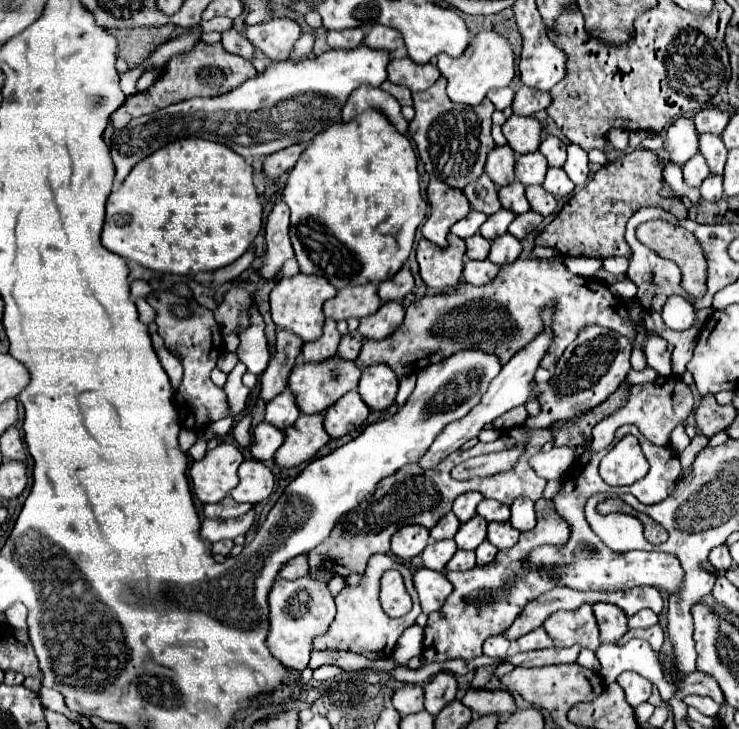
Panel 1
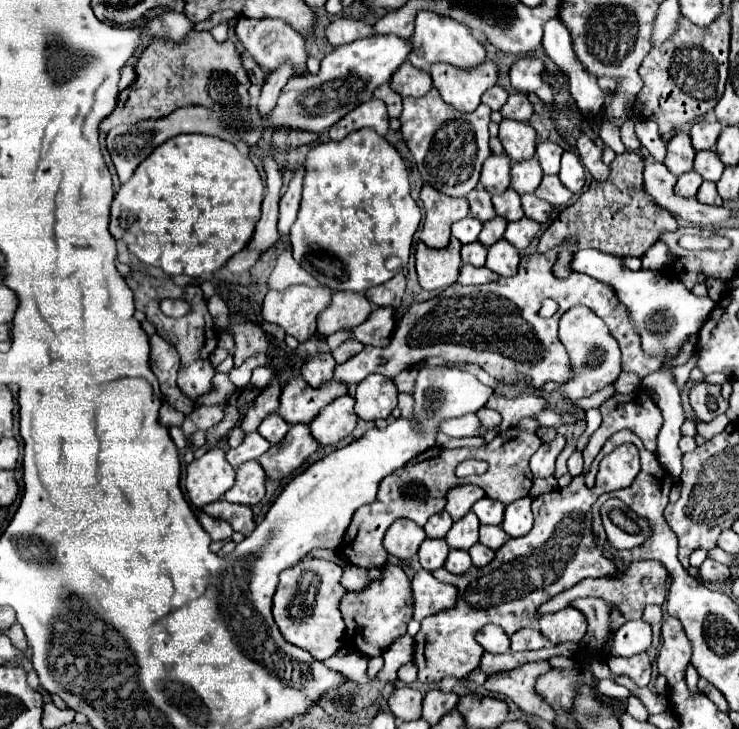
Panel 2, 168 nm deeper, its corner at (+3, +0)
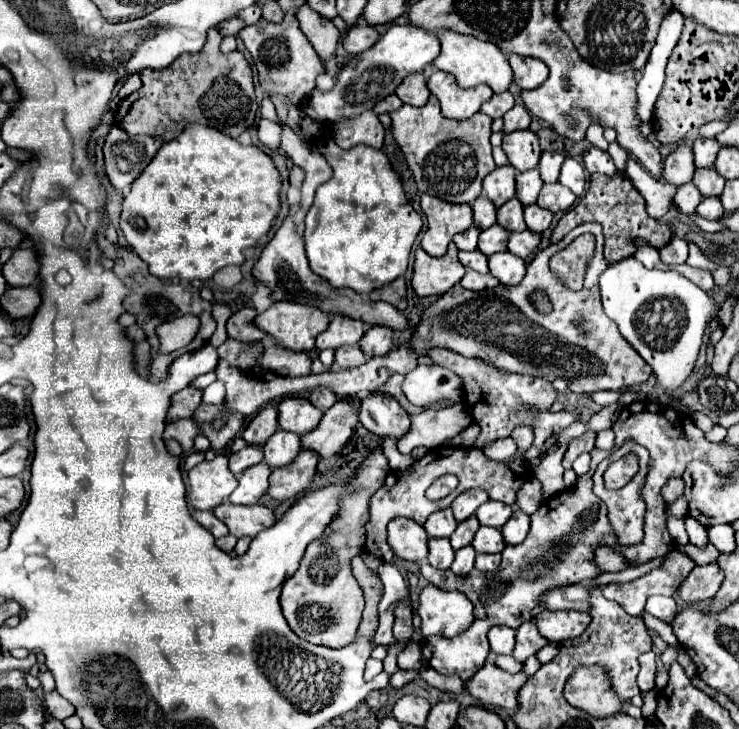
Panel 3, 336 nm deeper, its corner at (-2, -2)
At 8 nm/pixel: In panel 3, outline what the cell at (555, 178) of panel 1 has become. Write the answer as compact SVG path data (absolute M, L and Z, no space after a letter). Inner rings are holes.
M544 184L542 186L542 192L538 196L538 206L550 210L552 214L556 212L562 212L562 210L568 210L572 204L574 204L576 196L564 188L562 184Z

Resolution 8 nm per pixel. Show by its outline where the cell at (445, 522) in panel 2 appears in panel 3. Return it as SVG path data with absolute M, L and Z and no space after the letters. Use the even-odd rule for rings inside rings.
M452 508L438 510L438 512L430 514L430 518L424 524L430 538L448 538L454 532L456 526L458 524L456 524L456 520L452 516Z

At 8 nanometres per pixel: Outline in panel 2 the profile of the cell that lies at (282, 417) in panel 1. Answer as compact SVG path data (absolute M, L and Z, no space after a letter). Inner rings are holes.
M277 412L265 416L263 422L259 424L259 434L261 434L263 438L267 438L271 444L281 442L283 436L287 434L287 430L289 430L289 424L287 424Z

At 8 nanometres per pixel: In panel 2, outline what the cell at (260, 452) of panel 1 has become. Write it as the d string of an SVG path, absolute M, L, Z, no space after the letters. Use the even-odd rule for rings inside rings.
M251 432L245 436L243 444L237 446L237 448L231 448L227 452L227 460L233 468L237 468L239 464L243 462L249 462L249 460L257 460L259 456L263 456L267 450L271 448L271 442L261 438L259 432Z

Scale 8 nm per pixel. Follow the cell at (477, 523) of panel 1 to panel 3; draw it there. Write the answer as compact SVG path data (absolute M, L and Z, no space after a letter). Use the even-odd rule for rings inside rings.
M470 516L468 520L460 522L458 528L454 530L454 534L450 536L450 544L452 544L452 548L454 548L454 550L460 550L460 548L468 546L468 544L474 540L474 534L476 534L478 528L480 528L480 524L478 524L476 516Z

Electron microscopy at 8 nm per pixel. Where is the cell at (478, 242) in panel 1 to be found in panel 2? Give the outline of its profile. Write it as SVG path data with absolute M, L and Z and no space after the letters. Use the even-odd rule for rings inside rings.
M473 242L473 244L465 244L461 248L461 258L465 264L473 264L473 266L485 266L485 256L487 256L487 248L481 246L481 242Z

